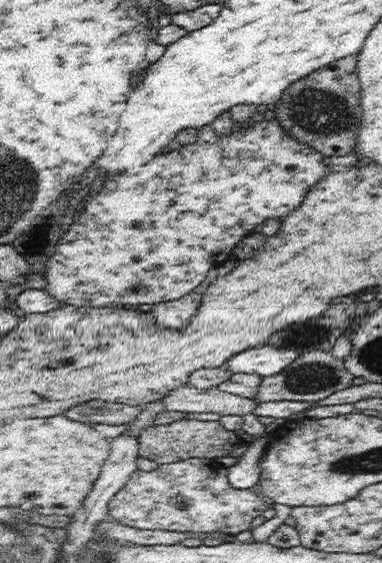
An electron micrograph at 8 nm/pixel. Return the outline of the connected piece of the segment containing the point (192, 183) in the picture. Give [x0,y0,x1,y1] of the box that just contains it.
[44,120,334,308]

